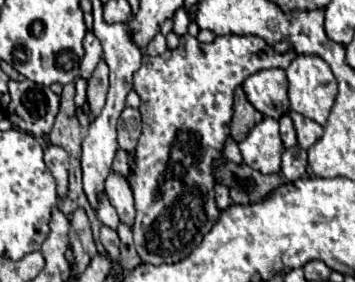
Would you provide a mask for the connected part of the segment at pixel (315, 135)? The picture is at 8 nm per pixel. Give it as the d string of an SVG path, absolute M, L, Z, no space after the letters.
M290 113L290 117L292 117L292 121L294 121L294 127L296 127L296 135L298 135L298 145L302 147L302 149L308 149L308 147L312 147L320 137L322 137L322 133L324 133L324 127L322 125L318 125L316 121L312 121L312 119L308 119L308 117L304 117L304 115L300 115L300 113Z

